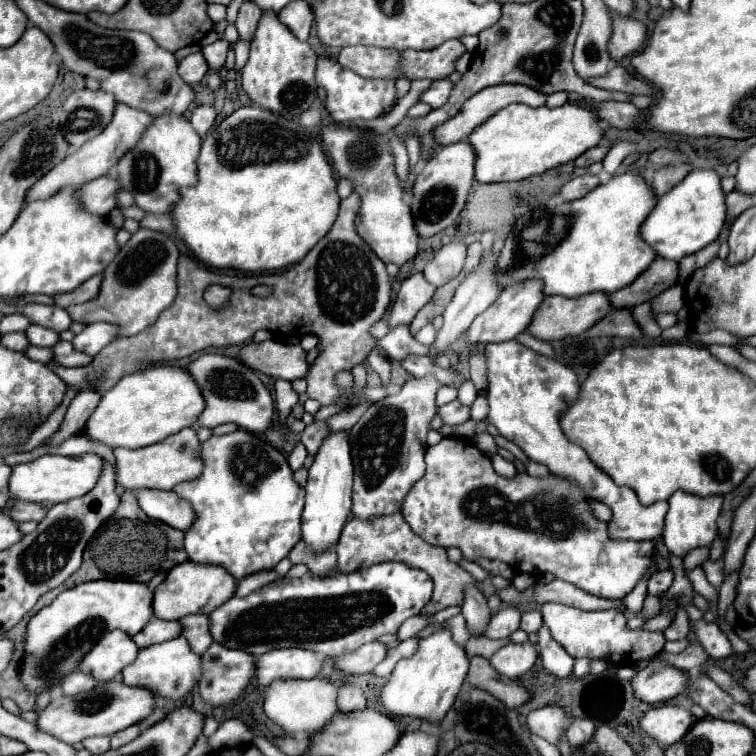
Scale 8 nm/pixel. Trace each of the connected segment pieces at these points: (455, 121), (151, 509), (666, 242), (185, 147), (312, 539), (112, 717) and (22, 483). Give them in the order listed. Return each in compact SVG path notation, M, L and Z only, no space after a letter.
M498 84L498 86L484 88L484 90L476 92L468 102L464 102L464 108L460 108L460 112L456 116L452 116L452 120L448 120L448 124L440 124L440 128L434 128L432 130L432 136L436 136L436 142L440 146L448 146L448 144L454 144L454 142L462 142L462 140L468 138L468 134L478 124L482 124L494 112L506 108L512 102L522 102L522 104L528 104L528 106L544 106L546 96L540 94L538 90L530 88L530 86L524 86L524 84Z
M140 488L140 490L136 490L136 500L138 500L140 508L152 520L160 520L182 532L186 532L194 522L194 512L192 512L190 502L180 498L176 492Z
M692 170L680 184L658 200L656 208L642 224L642 238L652 244L660 258L680 262L684 256L702 250L718 238L726 222L726 194L722 192L720 180L722 178L716 170Z
M164 112L164 116L156 116L152 120L152 124L144 130L144 136L140 138L140 144L136 144L136 148L128 150L116 162L116 166L112 166L108 170L108 176L120 180L120 186L134 196L136 206L142 208L144 212L168 214L172 204L180 196L178 188L196 184L196 158L198 158L198 152L200 152L200 144L202 144L202 138L196 134L196 130L192 128L192 124L186 116L176 116L174 112Z
M332 432L320 446L314 464L310 466L310 476L306 484L306 506L302 512L302 540L308 550L322 554L330 550L350 516L352 510L352 456L346 432Z
M116 680L98 682L96 688L92 688L90 692L84 692L80 696L74 696L74 698L62 696L58 700L52 700L40 712L38 728L42 732L56 736L58 740L62 740L66 744L76 744L90 736L112 736L112 734L148 718L154 710L154 702L156 702L156 698L152 696L152 692L148 692L148 688L132 688L132 686L128 686L124 682L116 682Z
M46 454L28 464L16 464L10 476L10 492L14 498L38 504L60 504L78 496L88 494L96 480L100 478L104 460L98 454L82 454L82 456L54 456Z

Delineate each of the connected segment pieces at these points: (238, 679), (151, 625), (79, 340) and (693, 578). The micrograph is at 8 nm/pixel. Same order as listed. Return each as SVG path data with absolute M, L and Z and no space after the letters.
M212 644L202 656L200 694L212 706L236 700L256 672L254 658L242 650Z
M152 618L138 634L132 636L132 640L136 642L138 648L146 648L146 646L166 642L166 640L180 636L180 628L182 628L180 622L168 622L168 620Z
M96 322L86 326L80 334L74 336L72 346L76 346L78 352L84 352L88 356L96 356L106 344L110 344L118 334L118 328L114 324Z
M700 566L694 568L694 570L690 570L690 572L686 572L686 574L688 574L688 578L690 578L690 582L692 582L692 586L694 586L696 592L700 592L706 600L714 600L716 602L718 590L712 588L712 584L708 584L708 580L704 576L704 570Z

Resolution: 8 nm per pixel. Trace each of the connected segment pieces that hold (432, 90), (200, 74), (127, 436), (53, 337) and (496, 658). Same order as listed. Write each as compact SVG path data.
M444 78L444 80L432 82L432 86L420 96L420 100L430 104L432 108L440 108L448 100L450 92L452 92L452 82L448 78Z
M200 52L186 56L178 62L178 74L186 84L198 84L208 72L208 64Z
M154 364L150 368L144 368L144 370L138 370L138 372L132 372L124 378L120 378L114 388L110 388L102 394L100 404L96 406L92 416L86 420L86 434L90 436L90 440L102 442L110 448L118 448L118 446L144 448L144 446L156 444L156 442L180 432L186 426L192 426L196 422L200 410L204 410L204 398L200 394L200 388L192 380L192 376L184 368L178 368L178 366Z
M34 324L28 326L26 338L28 338L30 344L46 346L46 348L50 348L50 346L54 346L58 342L58 334L54 330L48 330L48 328L42 328L42 326L34 326Z
M510 642L510 644L502 646L498 652L494 652L492 668L498 674L516 680L534 666L536 658L538 658L538 650L530 642L524 642L524 644Z

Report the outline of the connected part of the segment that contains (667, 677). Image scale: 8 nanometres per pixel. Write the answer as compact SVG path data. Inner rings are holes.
M652 664L636 672L636 676L630 680L634 696L648 704L672 700L684 690L686 682L688 682L688 672L664 664Z

